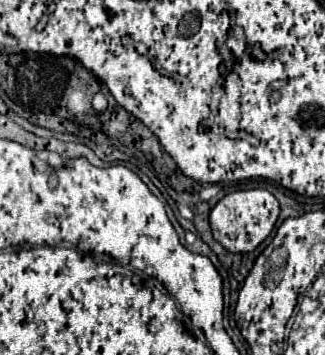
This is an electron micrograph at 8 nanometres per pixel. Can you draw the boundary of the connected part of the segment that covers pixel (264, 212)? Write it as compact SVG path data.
M246 189L234 191L222 197L210 211L210 227L214 239L232 253L250 253L254 251L274 229L280 207L276 197L266 189Z

